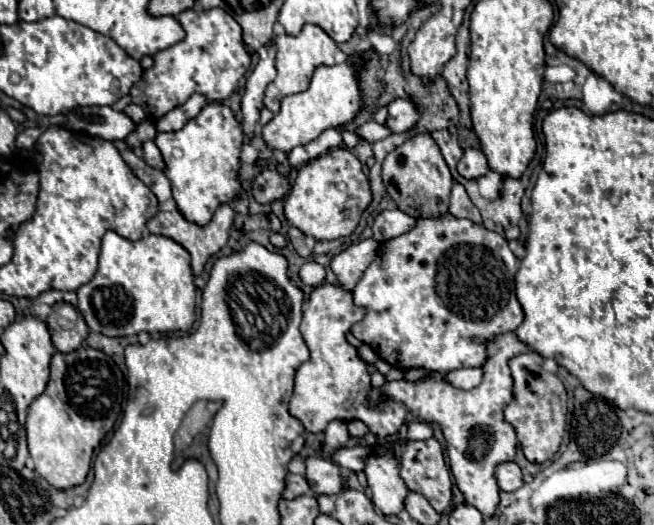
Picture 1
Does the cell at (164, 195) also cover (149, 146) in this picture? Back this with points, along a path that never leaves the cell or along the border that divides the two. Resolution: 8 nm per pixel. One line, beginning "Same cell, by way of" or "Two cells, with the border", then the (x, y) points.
Two cells, with the border (140, 154), (142, 158), (145, 160), (145, 162), (149, 164), (149, 166), (151, 166), (151, 168), (156, 168), (157, 170), (163, 171)

